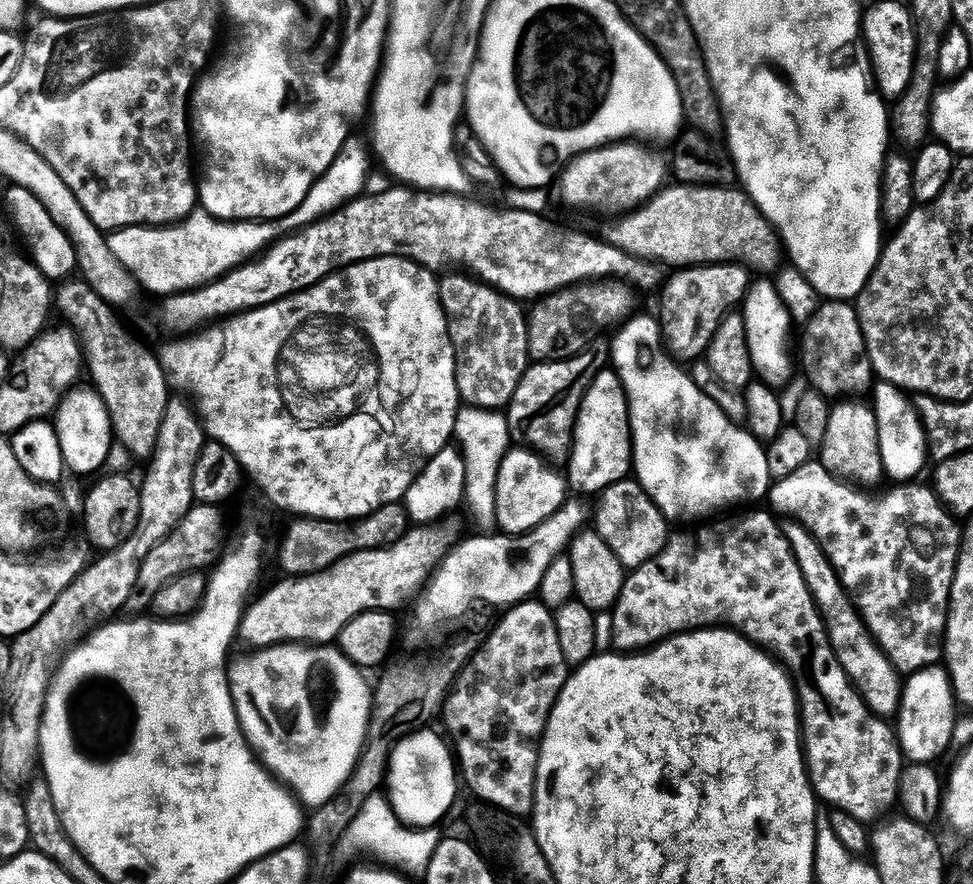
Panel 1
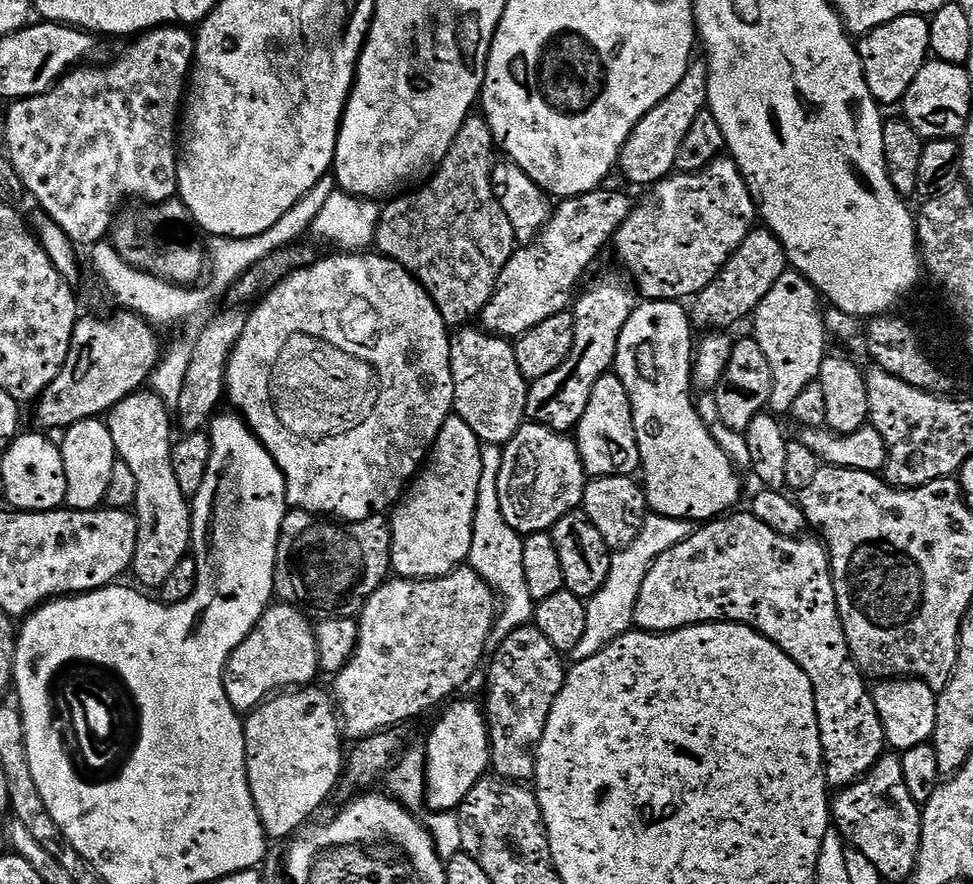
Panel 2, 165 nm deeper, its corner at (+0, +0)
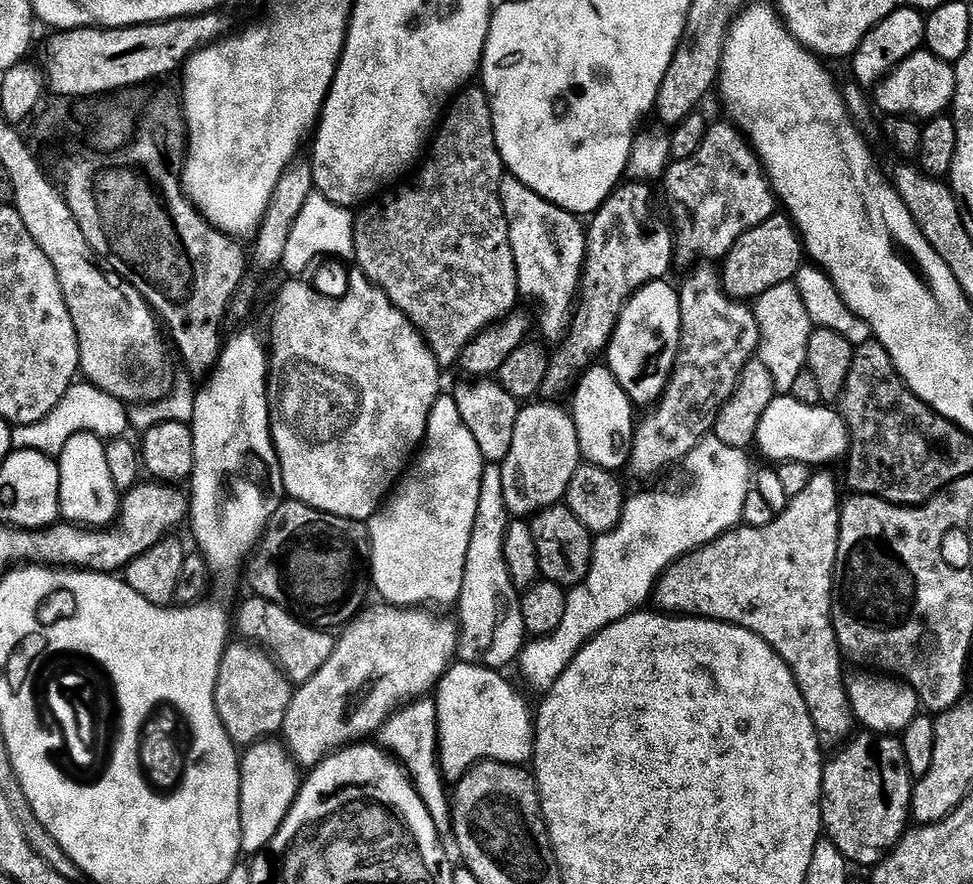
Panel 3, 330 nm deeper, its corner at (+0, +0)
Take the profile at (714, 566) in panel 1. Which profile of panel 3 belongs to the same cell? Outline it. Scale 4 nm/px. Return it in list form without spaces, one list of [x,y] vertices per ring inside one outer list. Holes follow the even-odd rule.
[[[828,470],[813,471],[806,490],[791,497],[786,511],[766,526],[738,526],[695,553],[687,562],[665,573],[654,600],[665,613],[683,614],[705,620],[720,620],[750,630],[762,638],[787,663],[794,674],[798,690],[810,710],[810,718],[821,741],[844,742],[853,735],[854,717],[840,643],[832,625],[834,581],[838,576],[838,546],[840,545],[840,509],[842,495],[836,480]]]

